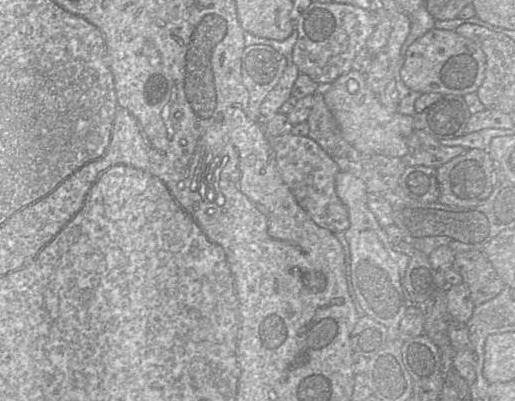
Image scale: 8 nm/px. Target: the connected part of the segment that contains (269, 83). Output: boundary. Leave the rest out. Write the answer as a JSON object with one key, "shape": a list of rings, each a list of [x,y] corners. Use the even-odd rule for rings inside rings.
{"shape":[[[268,45],[247,46],[242,56],[242,83],[249,93],[249,112],[260,116],[260,106],[277,85],[289,59]]]}

